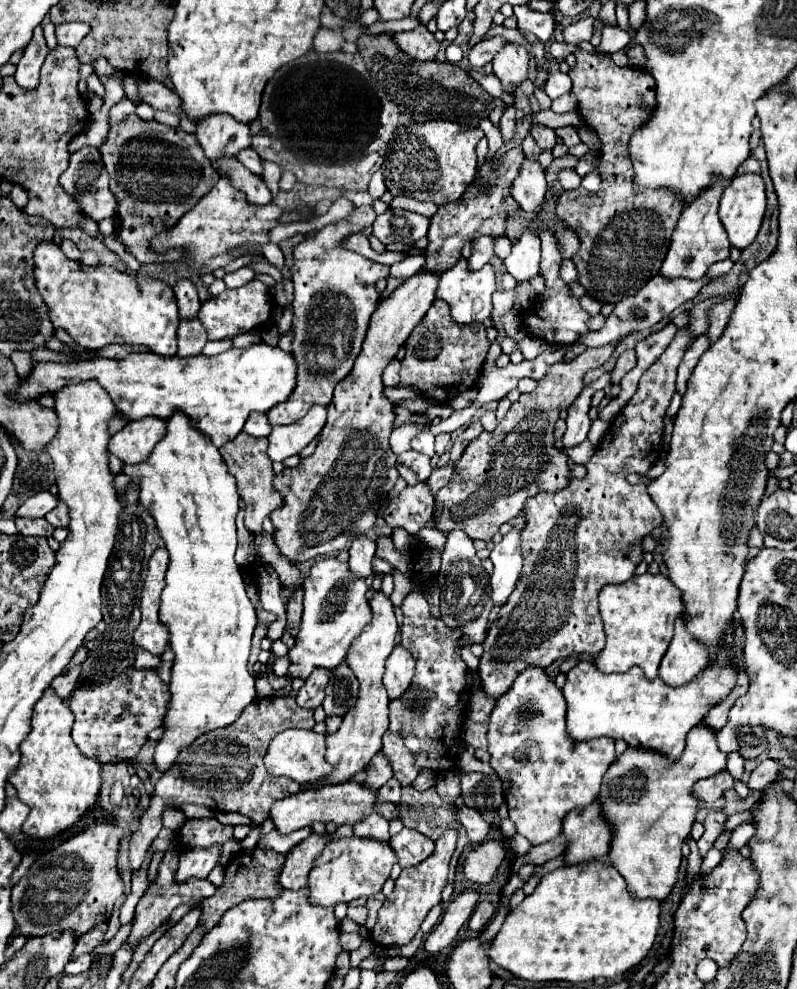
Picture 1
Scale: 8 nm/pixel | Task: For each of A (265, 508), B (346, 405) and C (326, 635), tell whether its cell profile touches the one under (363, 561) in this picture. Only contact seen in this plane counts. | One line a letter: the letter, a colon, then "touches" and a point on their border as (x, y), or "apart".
A: apart
B: touches (355, 538)
C: touches (351, 572)

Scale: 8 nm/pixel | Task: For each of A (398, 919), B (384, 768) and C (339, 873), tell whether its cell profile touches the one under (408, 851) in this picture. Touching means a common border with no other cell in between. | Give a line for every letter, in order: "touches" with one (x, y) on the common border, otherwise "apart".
A: touches (423, 860)
B: apart
C: touches (393, 851)

